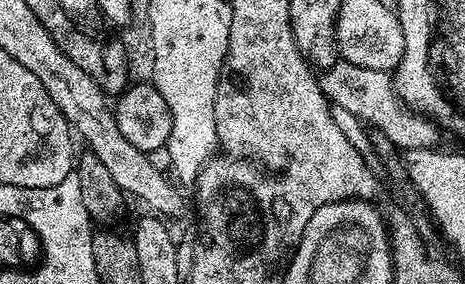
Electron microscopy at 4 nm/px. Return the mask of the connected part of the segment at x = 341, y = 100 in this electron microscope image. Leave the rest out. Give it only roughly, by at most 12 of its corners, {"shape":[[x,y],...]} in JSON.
{"shape":[[338,59],[320,73],[343,107],[400,150],[436,149],[437,121],[406,104],[394,77]]}

